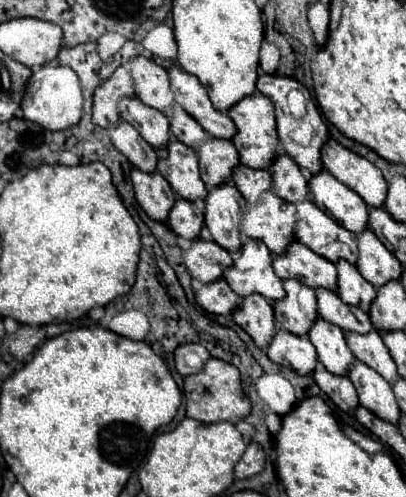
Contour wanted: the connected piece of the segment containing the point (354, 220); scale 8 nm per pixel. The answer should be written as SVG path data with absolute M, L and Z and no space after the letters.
M319 171L309 181L309 191L315 205L335 217L345 229L359 233L367 229L369 207L367 203L349 187L339 183L329 171Z

